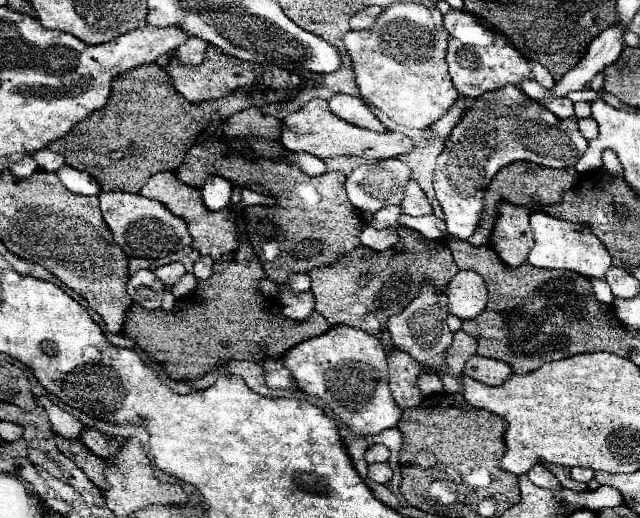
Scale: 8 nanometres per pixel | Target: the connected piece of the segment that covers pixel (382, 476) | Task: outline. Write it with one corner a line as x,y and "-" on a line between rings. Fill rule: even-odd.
387,462
369,466
369,478
373,482
377,482
377,484
387,484
391,480
391,476
393,476
393,470
391,470
391,466

